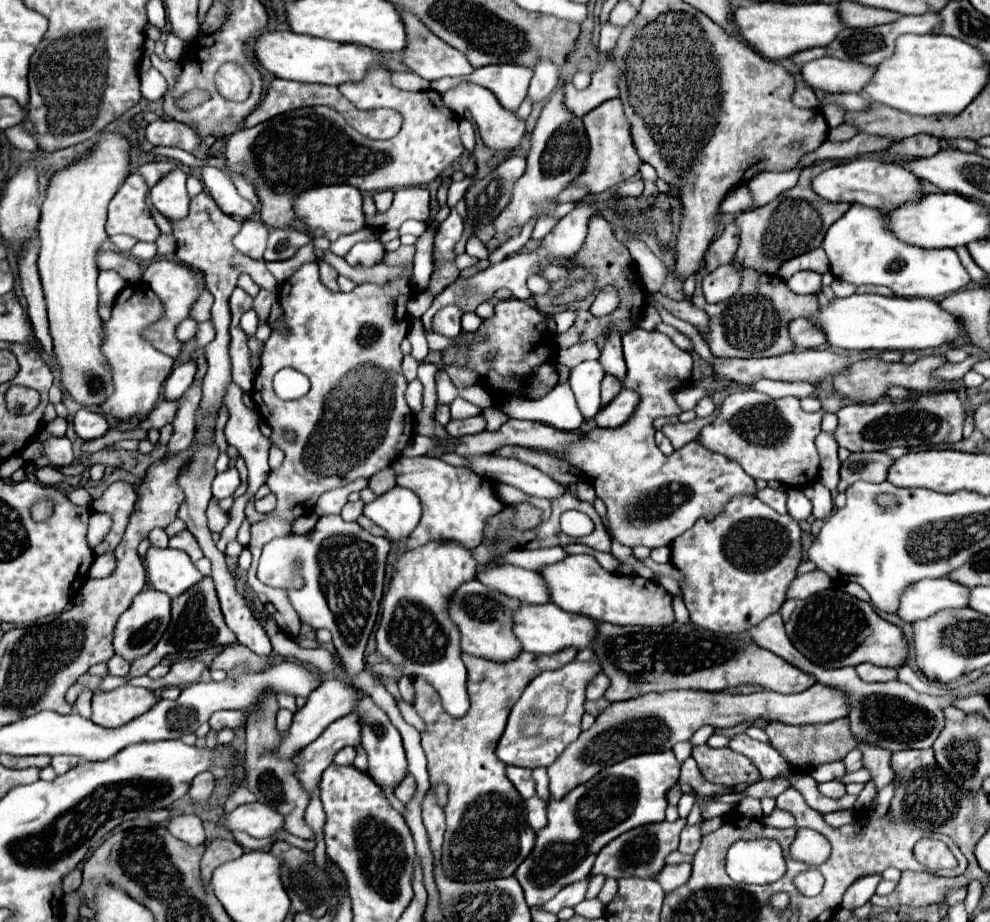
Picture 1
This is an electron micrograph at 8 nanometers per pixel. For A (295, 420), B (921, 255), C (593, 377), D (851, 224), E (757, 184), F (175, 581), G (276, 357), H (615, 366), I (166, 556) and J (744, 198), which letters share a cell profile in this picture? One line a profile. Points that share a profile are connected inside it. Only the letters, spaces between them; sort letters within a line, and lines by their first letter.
A G
B D
C
E
F I
H
J

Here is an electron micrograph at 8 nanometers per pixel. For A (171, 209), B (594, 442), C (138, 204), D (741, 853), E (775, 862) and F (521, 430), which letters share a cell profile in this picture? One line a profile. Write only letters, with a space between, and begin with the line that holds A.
A
B F
C
D E

